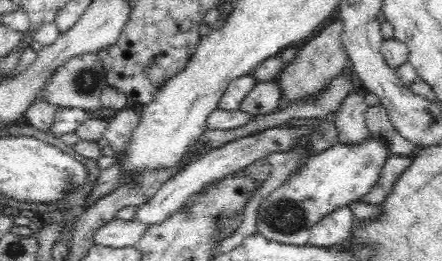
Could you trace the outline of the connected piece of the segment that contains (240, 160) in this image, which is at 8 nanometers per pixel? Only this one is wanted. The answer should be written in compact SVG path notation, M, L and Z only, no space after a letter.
M272 127L262 132L255 133L253 136L248 135L231 140L220 146L218 149L212 149L206 155L187 165L180 173L176 173L173 177L159 188L159 191L145 204L139 207L137 216L134 220L144 222L146 225L157 225L165 222L174 211L178 211L182 205L187 204L189 198L202 191L203 187L209 186L218 179L222 179L226 175L233 175L241 172L249 164L271 154L271 152L289 152L299 142L308 140L309 134L304 127Z

